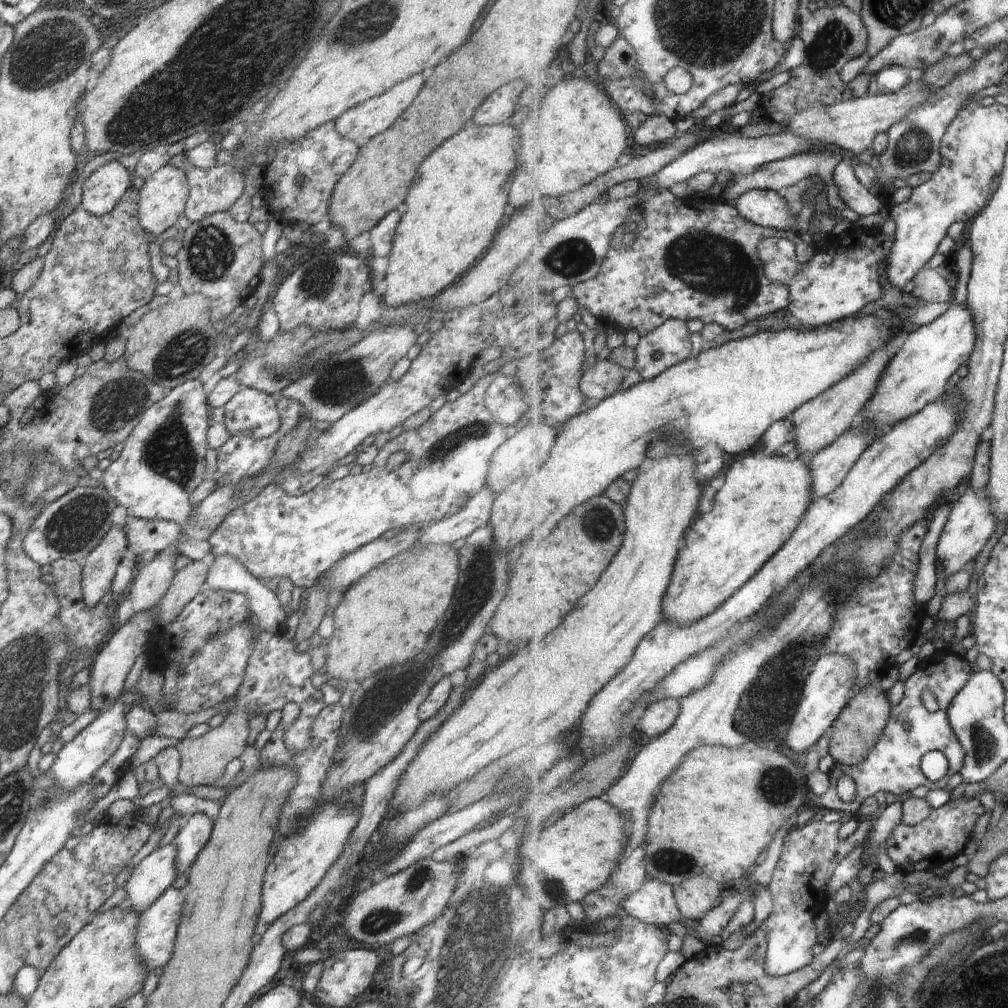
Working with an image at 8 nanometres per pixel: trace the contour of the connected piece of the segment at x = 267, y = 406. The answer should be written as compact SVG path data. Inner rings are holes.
M242 388L224 405L224 426L230 436L244 434L262 440L276 434L281 427L277 402L268 393Z

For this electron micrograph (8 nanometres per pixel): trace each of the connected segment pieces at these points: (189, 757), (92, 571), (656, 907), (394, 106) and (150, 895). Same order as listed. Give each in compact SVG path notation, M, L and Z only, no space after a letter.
M246 712L230 714L230 716L225 717L220 727L212 727L204 736L195 739L180 739L175 746L181 754L181 765L176 776L179 783L186 788L218 783L224 770L226 770L226 766L234 758L239 758L247 746L250 717Z
M115 524L82 562L82 594L88 608L94 608L108 594L116 568L126 555L126 532Z
M649 878L640 892L622 902L622 907L623 913L663 928L674 922L682 923L685 918L676 898L675 885L658 879Z
M411 76L408 80L403 80L395 84L392 88L386 90L386 92L380 94L380 96L375 96L374 98L370 98L363 103L349 108L342 116L339 116L334 121L334 124L336 124L336 132L346 140L364 146L366 140L370 140L372 136L376 136L376 134L388 130L388 128L396 122L400 114L416 100L416 96L418 96L422 84L424 84L422 76Z
M173 842L157 847L134 867L125 885L125 905L140 913L172 887L178 875L176 851Z

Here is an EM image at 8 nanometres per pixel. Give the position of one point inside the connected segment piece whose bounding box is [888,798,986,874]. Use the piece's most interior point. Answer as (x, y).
(945, 835)

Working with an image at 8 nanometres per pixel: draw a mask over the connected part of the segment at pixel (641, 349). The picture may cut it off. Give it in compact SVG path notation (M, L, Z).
M672 318L666 324L662 324L658 330L641 336L641 341L636 348L636 364L634 370L638 371L644 380L652 380L658 378L662 373L666 372L669 368L680 364L692 358L694 352L694 343L698 338L690 332L688 322Z

